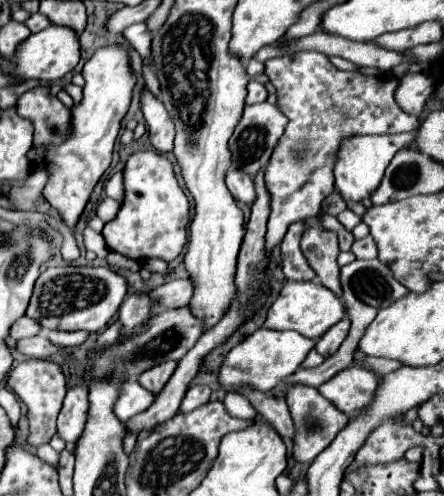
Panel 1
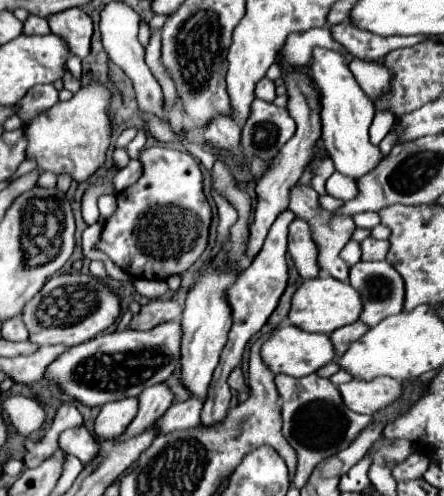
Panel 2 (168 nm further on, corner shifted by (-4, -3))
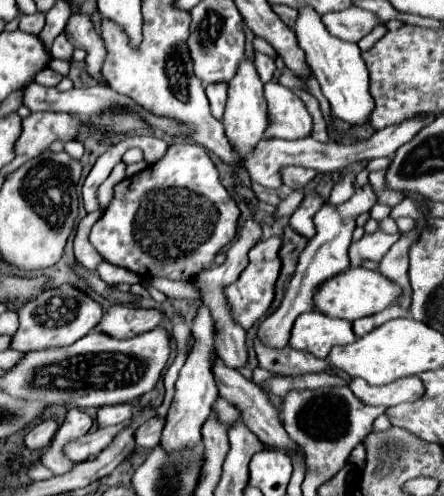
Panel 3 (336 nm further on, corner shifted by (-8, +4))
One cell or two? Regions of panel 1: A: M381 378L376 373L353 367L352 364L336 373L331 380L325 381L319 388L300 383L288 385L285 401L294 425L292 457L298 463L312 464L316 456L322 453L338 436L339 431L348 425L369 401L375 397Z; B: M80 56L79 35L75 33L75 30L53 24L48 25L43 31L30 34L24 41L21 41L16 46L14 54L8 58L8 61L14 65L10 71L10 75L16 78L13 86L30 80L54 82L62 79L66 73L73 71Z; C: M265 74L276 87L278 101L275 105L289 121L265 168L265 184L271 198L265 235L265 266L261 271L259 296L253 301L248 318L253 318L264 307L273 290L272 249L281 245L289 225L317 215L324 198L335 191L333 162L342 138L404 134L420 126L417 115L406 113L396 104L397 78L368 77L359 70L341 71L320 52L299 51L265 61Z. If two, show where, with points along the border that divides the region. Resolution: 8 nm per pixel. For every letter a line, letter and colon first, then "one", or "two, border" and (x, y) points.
A: two, border (318, 388), (322, 394), (350, 418)
B: one
C: one

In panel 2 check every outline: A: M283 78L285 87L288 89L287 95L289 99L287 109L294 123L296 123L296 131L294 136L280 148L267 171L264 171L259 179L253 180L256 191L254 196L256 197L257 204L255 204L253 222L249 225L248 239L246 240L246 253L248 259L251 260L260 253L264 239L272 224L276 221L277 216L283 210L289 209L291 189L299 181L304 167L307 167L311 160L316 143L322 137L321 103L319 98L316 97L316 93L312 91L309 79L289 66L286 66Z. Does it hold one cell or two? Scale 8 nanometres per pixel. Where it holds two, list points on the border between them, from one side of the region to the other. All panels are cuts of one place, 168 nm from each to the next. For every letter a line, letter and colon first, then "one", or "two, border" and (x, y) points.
A: one

